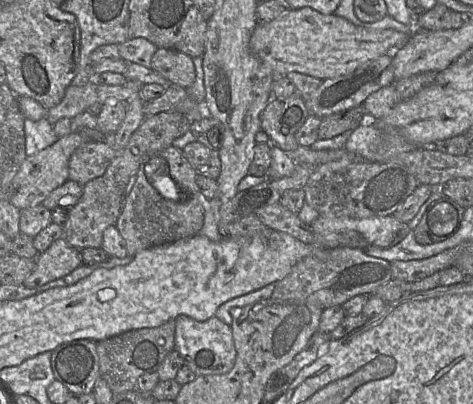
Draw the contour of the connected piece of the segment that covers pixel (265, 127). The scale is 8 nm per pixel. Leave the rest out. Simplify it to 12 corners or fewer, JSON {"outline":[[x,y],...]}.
{"outline":[[297,93],[271,98],[260,115],[271,145],[290,154],[308,116]]}

